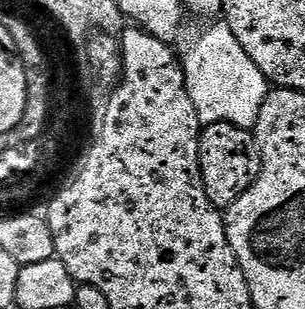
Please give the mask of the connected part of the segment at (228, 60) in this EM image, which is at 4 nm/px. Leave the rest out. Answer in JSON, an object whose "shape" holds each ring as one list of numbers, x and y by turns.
{"shape":[[225,21,215,22,218,22,215,26,200,31,186,51,181,51,180,61,188,96,192,96,192,104,196,104,196,116,205,125,227,122,253,131,268,93,266,77,260,68,256,68,256,64,252,64,252,56,240,48,240,40,232,36]]}

